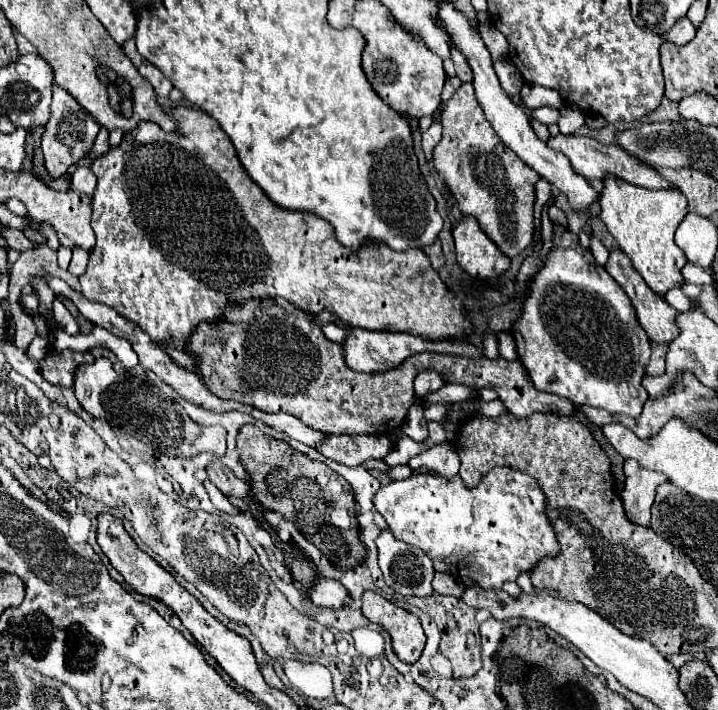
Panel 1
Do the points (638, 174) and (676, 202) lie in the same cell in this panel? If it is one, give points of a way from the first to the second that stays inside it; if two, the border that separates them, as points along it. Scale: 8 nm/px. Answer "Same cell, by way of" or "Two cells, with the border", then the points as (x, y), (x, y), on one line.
Two cells, with the border (604, 180), (606, 180), (609, 177), (613, 177), (618, 178), (621, 182), (633, 183), (635, 186), (645, 187), (646, 189), (677, 190)

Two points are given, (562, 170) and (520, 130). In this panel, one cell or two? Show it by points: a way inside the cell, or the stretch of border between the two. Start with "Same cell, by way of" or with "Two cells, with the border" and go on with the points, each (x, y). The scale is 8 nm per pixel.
Same cell, by way of (562, 168), (525, 135)

